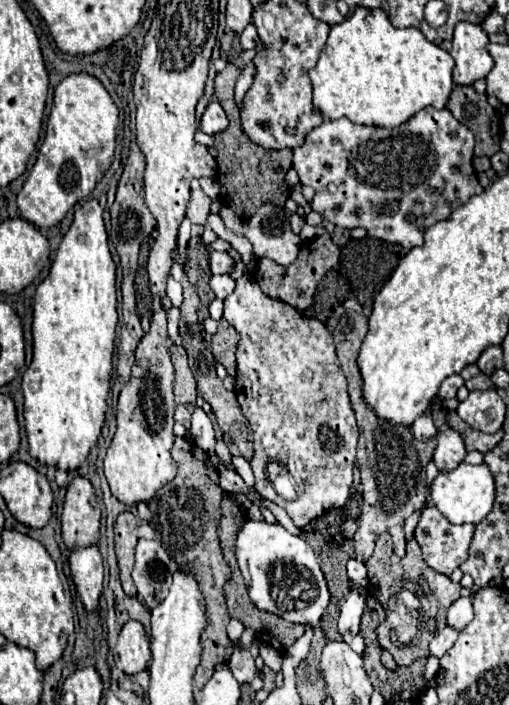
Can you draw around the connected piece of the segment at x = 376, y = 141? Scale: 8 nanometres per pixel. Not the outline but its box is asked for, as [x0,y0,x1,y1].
[292,108,482,248]

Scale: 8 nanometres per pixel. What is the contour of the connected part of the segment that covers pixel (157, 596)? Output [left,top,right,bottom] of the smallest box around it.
[132,538,178,610]

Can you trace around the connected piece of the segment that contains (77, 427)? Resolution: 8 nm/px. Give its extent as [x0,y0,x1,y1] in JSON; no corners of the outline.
[22,200,118,472]

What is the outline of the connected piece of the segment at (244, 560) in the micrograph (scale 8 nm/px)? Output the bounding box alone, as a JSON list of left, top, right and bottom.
[236,520,330,626]

